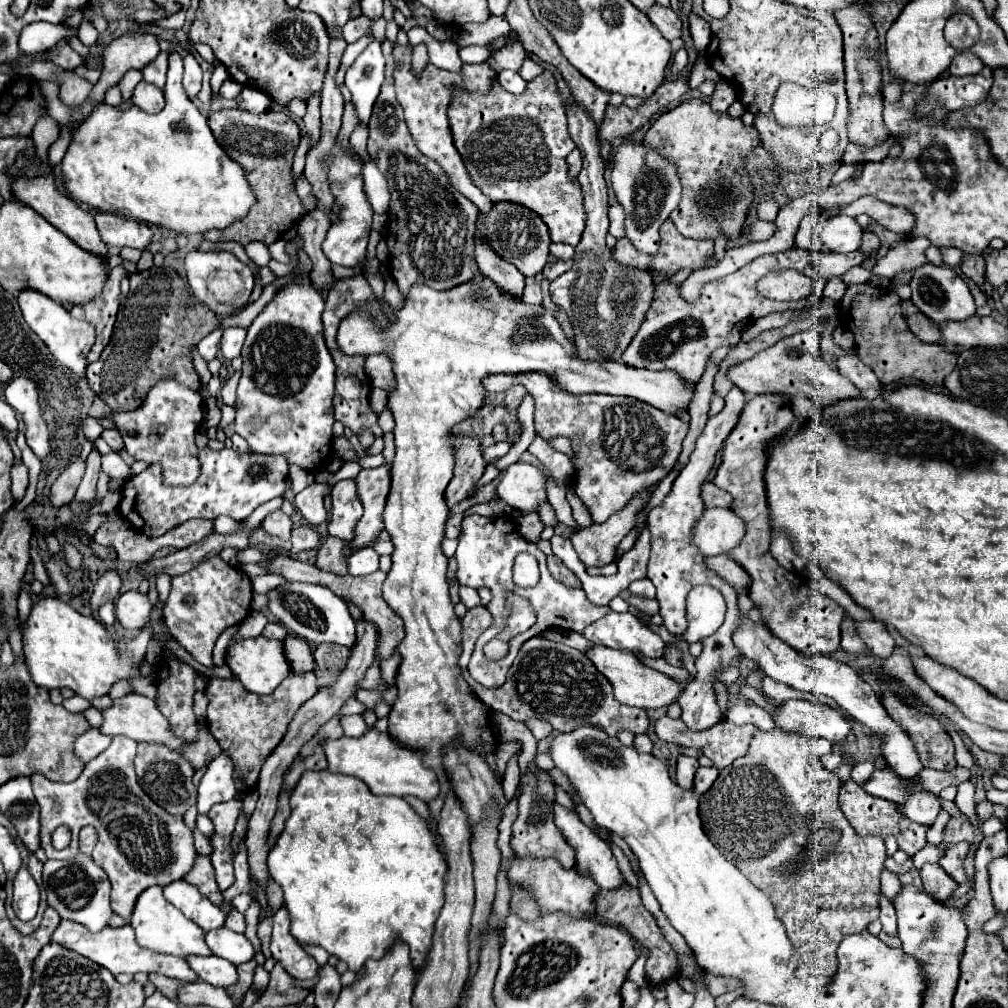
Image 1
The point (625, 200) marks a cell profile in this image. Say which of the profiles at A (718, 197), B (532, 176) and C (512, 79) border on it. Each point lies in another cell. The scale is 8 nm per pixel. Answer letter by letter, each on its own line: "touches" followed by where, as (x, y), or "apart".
A: touches (676, 172)
B: apart
C: apart

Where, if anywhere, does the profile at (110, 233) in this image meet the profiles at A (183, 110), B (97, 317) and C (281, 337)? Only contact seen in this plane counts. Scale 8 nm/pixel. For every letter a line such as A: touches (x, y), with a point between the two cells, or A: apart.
A: touches (127, 217)
B: apart
C: apart

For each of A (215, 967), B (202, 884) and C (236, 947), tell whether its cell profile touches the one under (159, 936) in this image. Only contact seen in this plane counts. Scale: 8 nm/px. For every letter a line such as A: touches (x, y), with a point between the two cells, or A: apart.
A: touches (199, 956)
B: apart
C: touches (207, 944)

